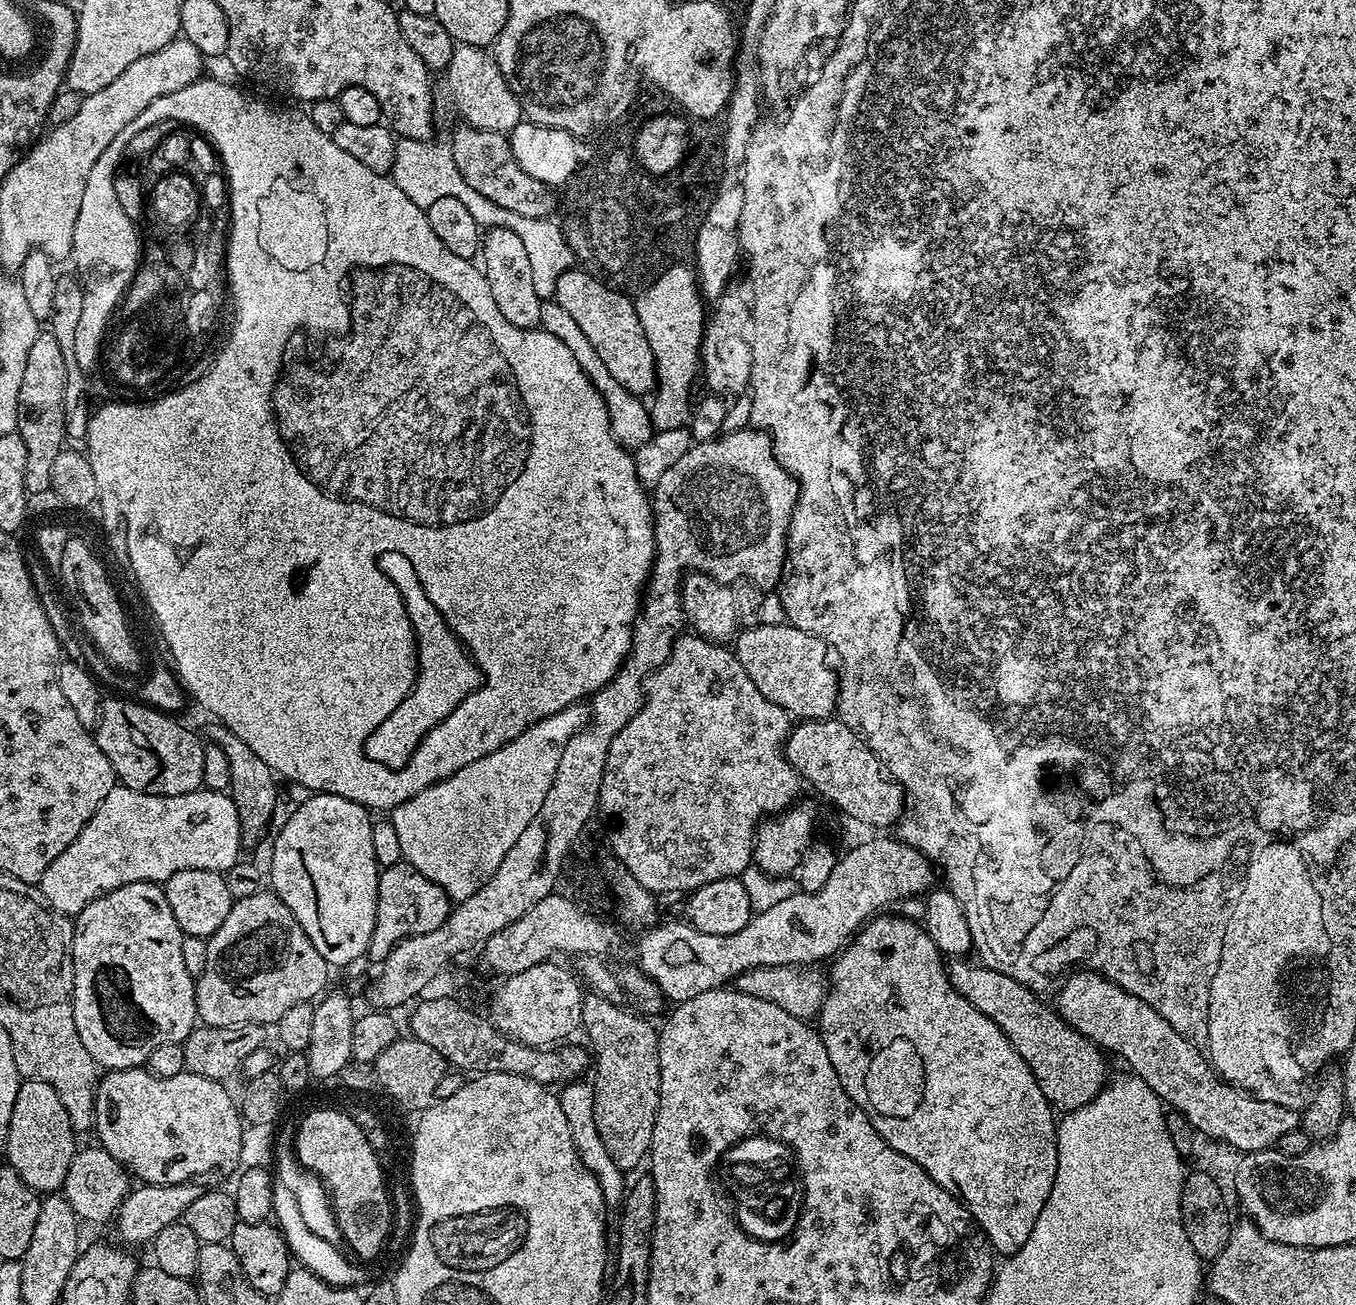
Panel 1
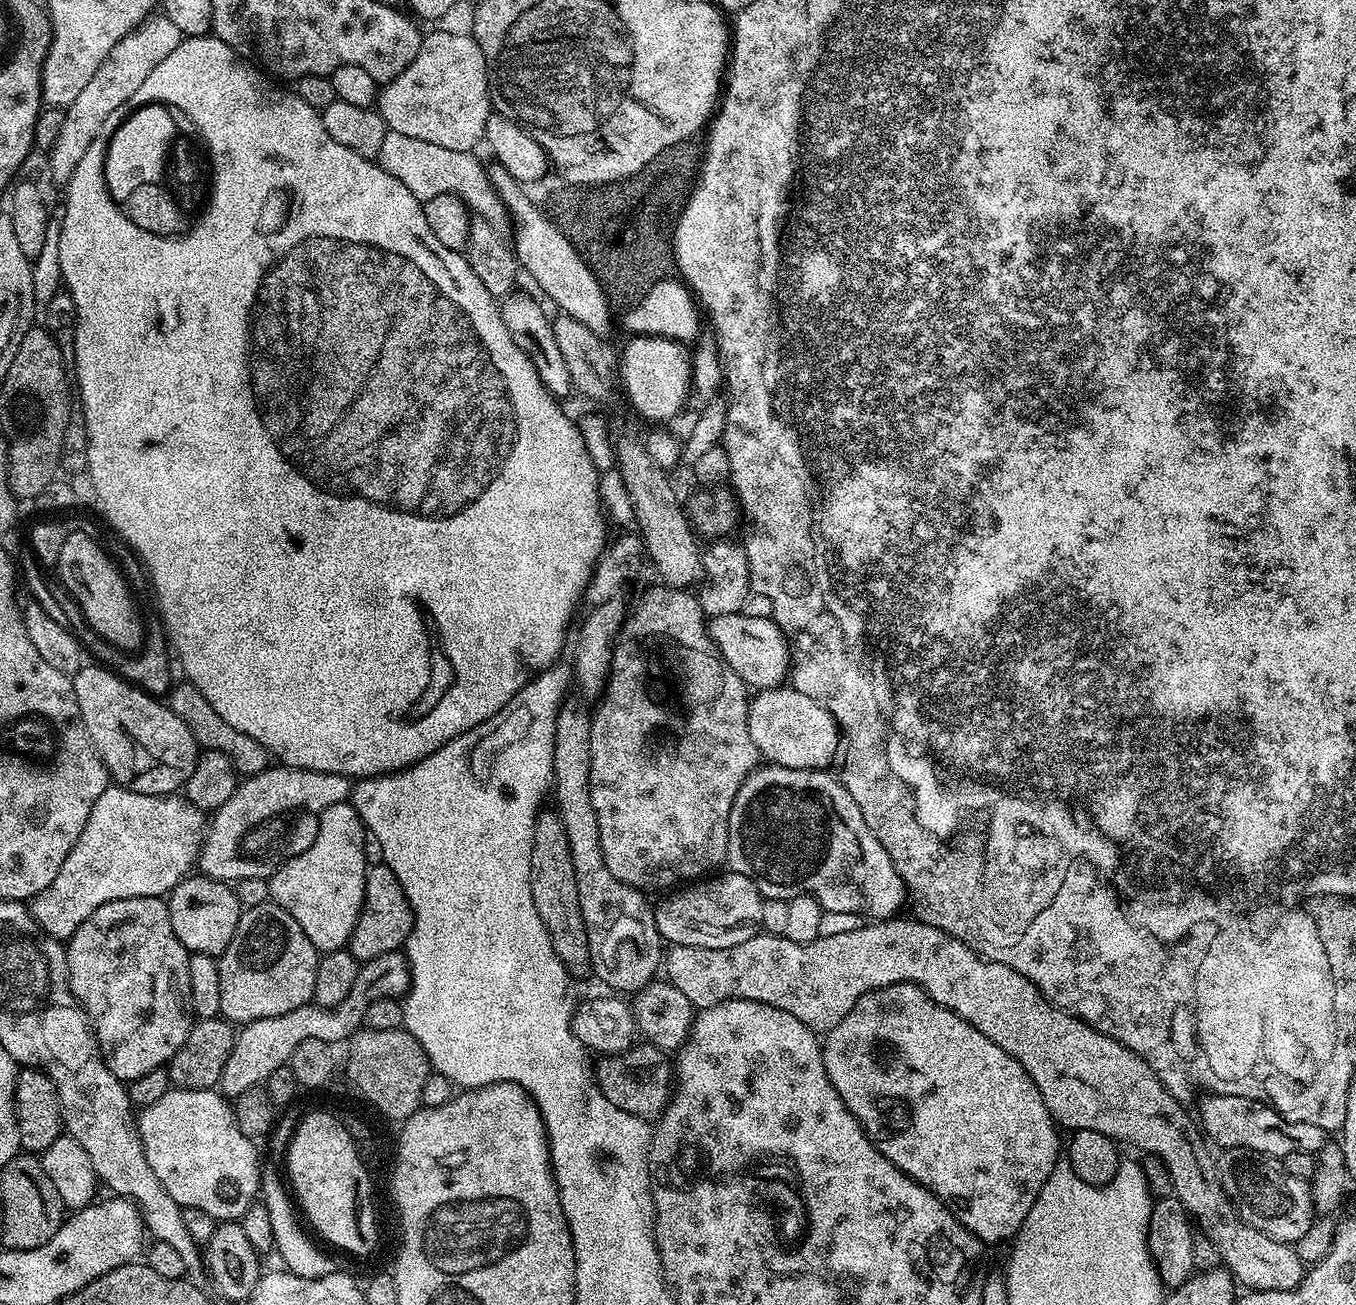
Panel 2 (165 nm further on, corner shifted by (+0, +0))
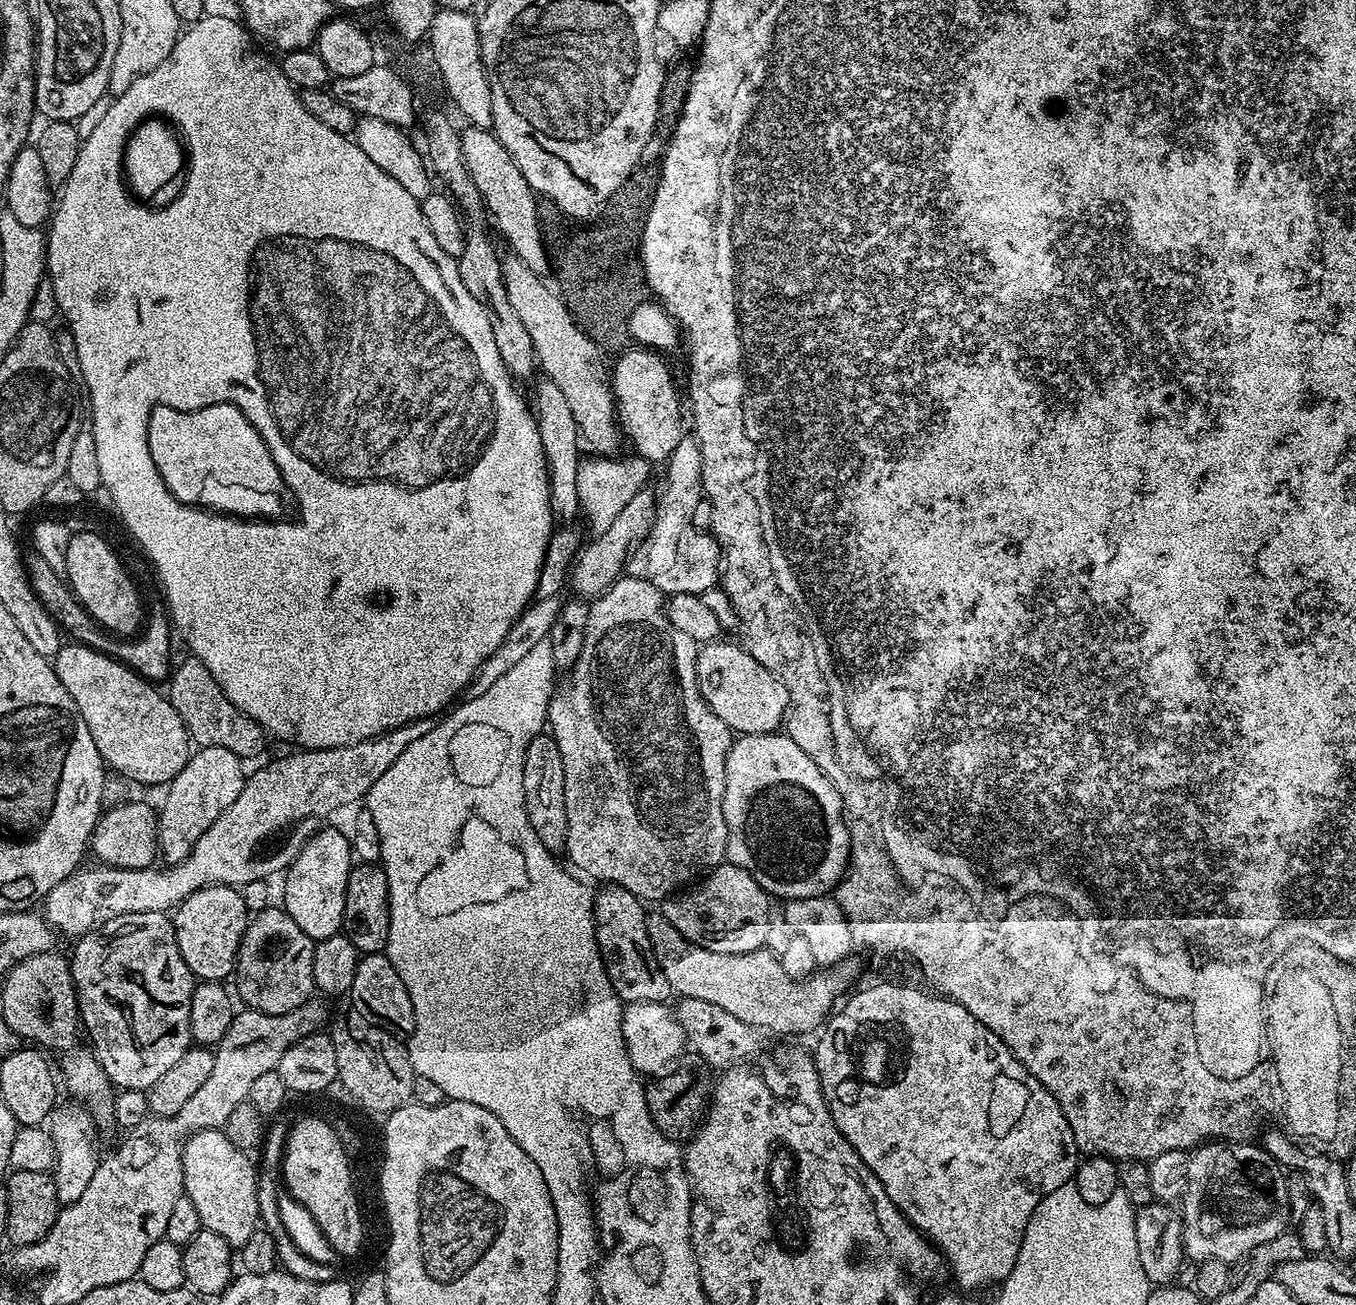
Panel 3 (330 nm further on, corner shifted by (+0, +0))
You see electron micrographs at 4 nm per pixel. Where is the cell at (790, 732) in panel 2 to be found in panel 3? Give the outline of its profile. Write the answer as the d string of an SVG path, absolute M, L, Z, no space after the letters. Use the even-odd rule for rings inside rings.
M717 638L697 651L696 673L702 698L733 733L775 732L785 723L790 708L788 687L779 676L766 670L762 662L755 660L747 647L737 644L727 644L724 638Z

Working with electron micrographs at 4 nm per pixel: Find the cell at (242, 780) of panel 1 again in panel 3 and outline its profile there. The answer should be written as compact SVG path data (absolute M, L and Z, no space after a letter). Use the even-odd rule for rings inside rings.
M187 659L181 664L179 661L173 667L166 684L166 695L174 710L178 710L178 718L182 718L189 741L202 748L222 746L222 750L230 750L230 754L240 757L244 762L262 755L264 736L266 737L265 728L254 722L254 718L242 714L242 710L238 710L238 706L234 706L234 702L230 702L226 694L222 694L222 686L214 682L214 674L206 670L201 660Z

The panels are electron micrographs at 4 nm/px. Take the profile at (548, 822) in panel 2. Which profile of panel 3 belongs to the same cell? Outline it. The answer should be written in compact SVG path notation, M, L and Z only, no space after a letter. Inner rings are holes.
M551 734L535 736L526 746L522 766L522 790L534 839L542 842L554 854L559 853L566 842L566 826L568 825L566 822L566 770L562 770L562 754L558 751L558 742Z

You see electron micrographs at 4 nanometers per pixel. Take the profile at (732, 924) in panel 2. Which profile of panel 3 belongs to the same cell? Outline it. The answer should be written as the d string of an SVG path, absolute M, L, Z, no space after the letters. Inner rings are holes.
M725 862L713 868L695 886L667 897L662 904L662 915L675 926L678 934L698 946L718 954L746 954L769 943L768 903L768 893L754 882L749 872Z

